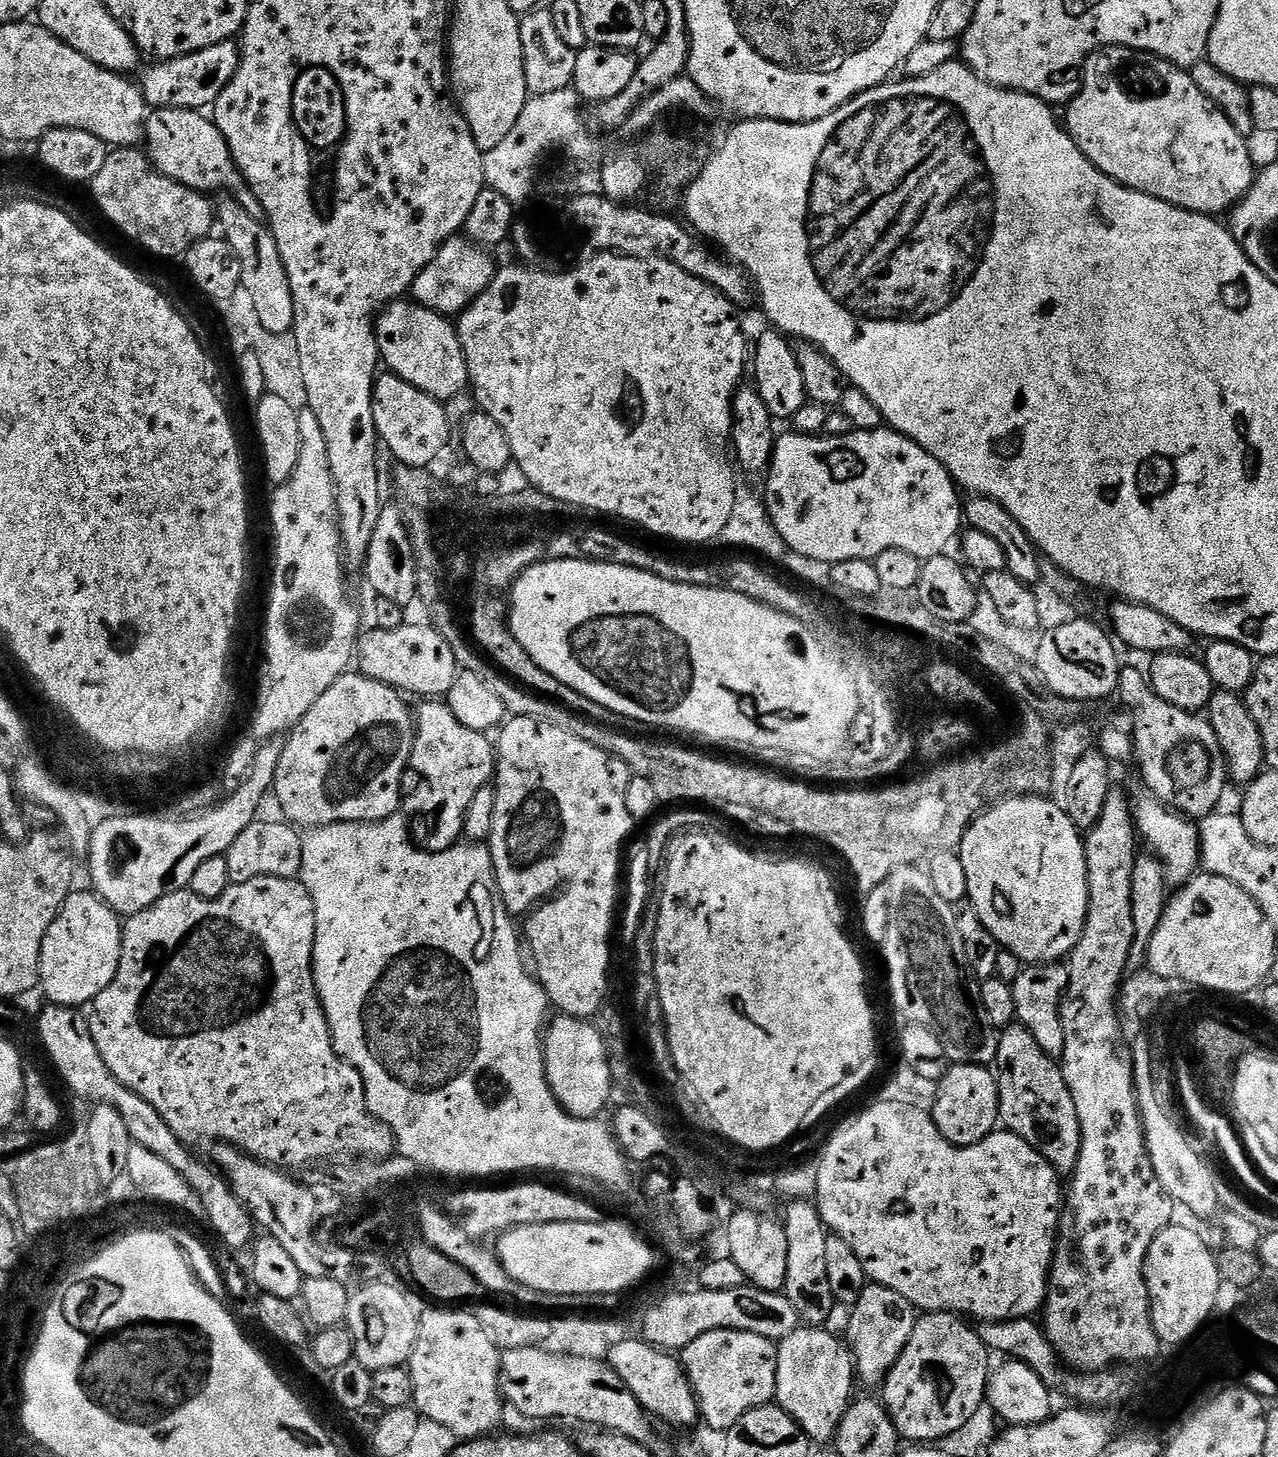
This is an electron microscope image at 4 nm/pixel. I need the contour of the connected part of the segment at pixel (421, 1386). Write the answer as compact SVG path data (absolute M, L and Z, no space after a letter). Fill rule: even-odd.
M443 1307L434 1308L433 1312L420 1316L418 1338L406 1365L414 1382L414 1407L423 1419L446 1426L461 1441L487 1437L504 1420L506 1404L500 1394L501 1349L471 1311L443 1312Z

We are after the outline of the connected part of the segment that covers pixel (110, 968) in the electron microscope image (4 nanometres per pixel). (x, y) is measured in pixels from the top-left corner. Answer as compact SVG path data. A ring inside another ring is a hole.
M87 891L69 892L60 913L54 922L50 922L46 938L42 938L38 988L44 991L49 1005L61 1004L64 1008L74 1009L91 1005L98 994L114 982L114 974L118 974L124 933L121 917L95 891Z

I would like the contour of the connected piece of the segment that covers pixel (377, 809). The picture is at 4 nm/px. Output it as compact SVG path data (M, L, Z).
M345 674L337 678L334 686L330 686L330 690L326 690L326 694L322 694L322 698L318 698L318 702L314 702L314 706L310 706L310 710L297 722L296 727L287 733L282 758L278 758L278 774L272 783L272 792L274 797L276 796L277 802L280 803L281 810L284 811L283 819L287 823L299 826L304 830L321 828L331 824L369 824L370 822L378 822L397 815L402 808L402 785L410 762L412 747L416 741L417 723L414 719L413 709L411 707L408 709L404 705L405 697L397 689L377 680L372 680L363 674L352 675Z

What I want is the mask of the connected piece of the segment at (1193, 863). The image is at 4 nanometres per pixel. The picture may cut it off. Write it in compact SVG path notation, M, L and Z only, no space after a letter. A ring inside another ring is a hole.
M1140 790L1130 800L1132 822L1141 841L1148 843L1147 851L1155 856L1164 868L1164 878L1172 886L1183 886L1197 875L1200 863L1200 836L1195 819L1186 817L1169 808L1158 797Z

